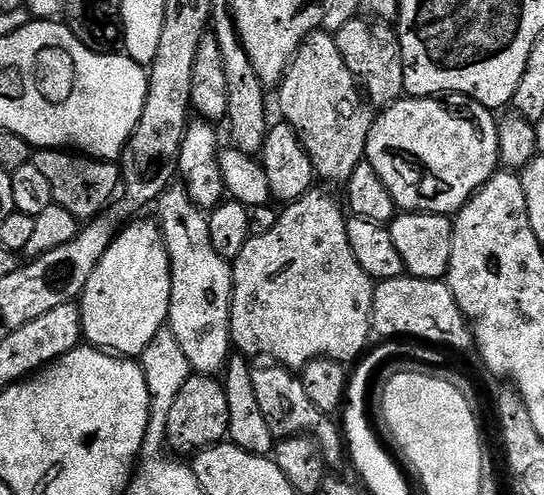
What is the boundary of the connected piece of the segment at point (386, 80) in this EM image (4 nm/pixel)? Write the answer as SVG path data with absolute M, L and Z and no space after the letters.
M364 16L351 19L335 34L339 55L351 67L363 86L363 92L370 102L377 107L388 107L406 96L405 80L403 79L403 59L401 58L401 38L396 28L389 23L378 23Z

